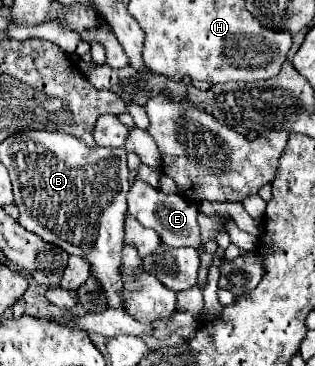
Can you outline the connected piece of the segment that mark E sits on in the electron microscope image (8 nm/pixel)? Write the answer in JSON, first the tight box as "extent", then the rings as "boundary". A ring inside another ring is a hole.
{"extent":[128,181,202,247],"boundary":[[[134,181],[128,191],[128,213],[136,217],[144,227],[154,229],[162,243],[168,247],[202,247],[200,225],[198,225],[198,207],[190,199],[182,199],[182,195],[166,195],[160,189],[150,187],[148,183]]]}

